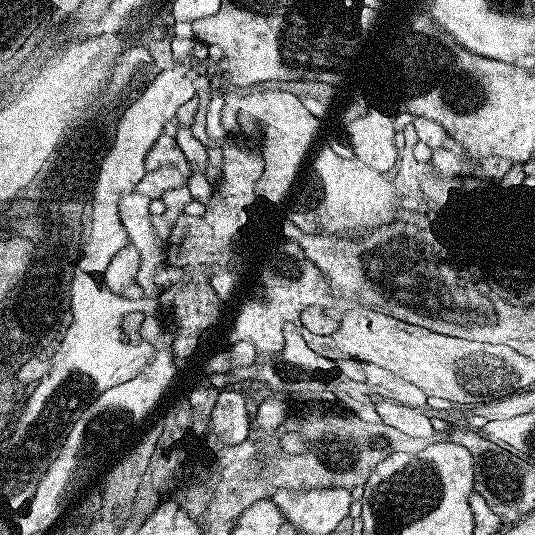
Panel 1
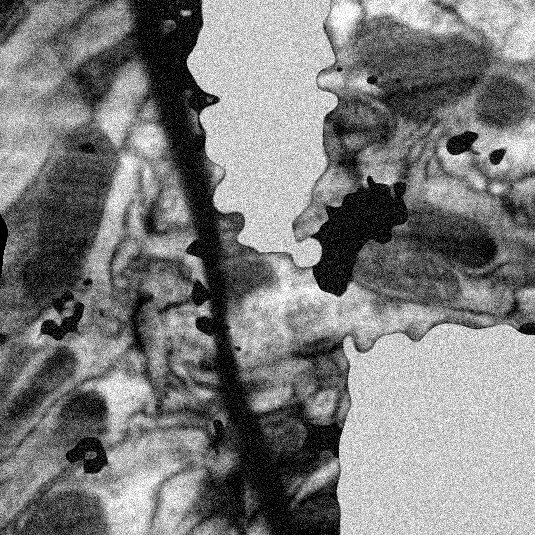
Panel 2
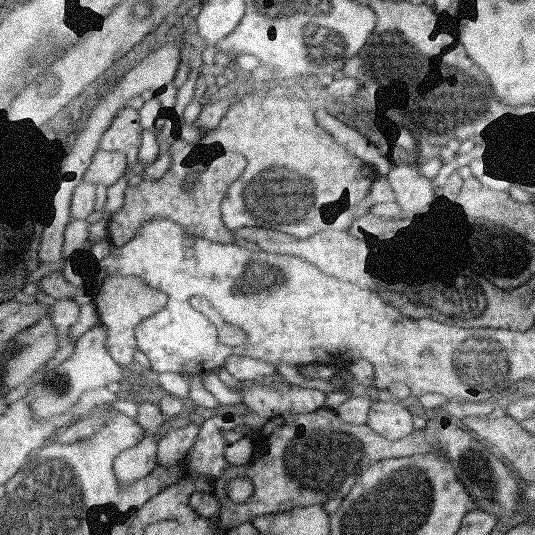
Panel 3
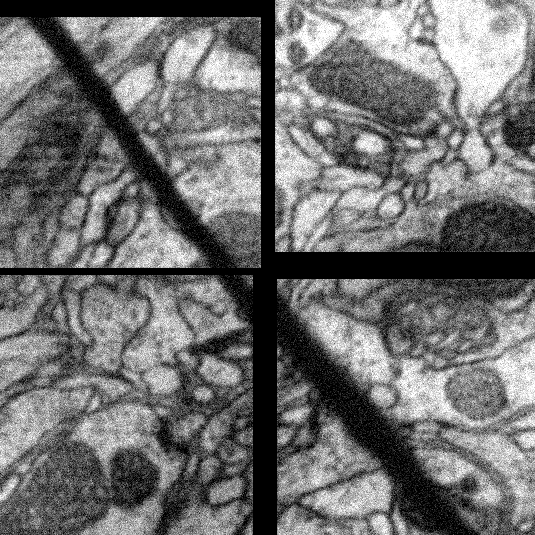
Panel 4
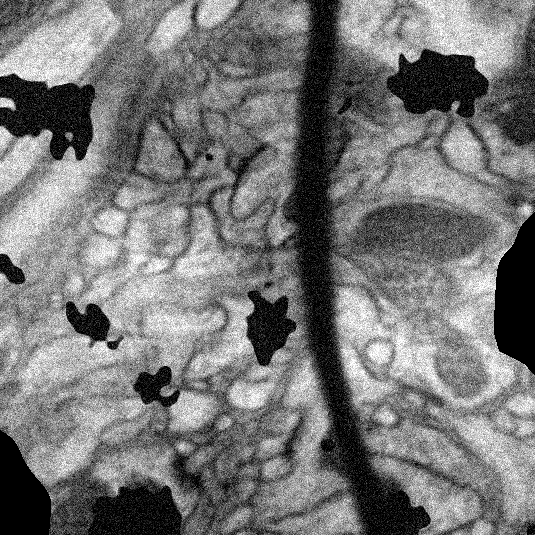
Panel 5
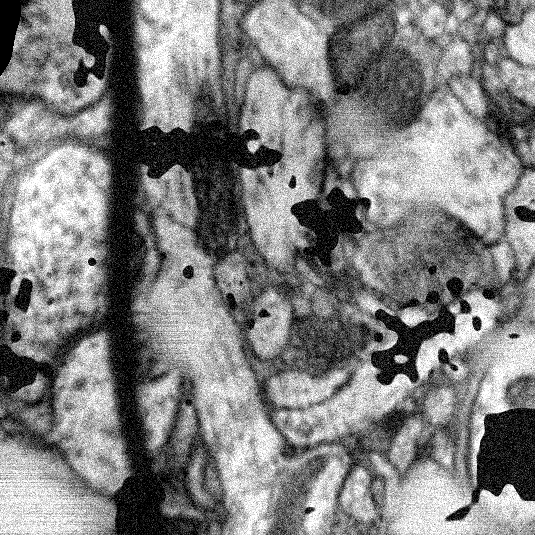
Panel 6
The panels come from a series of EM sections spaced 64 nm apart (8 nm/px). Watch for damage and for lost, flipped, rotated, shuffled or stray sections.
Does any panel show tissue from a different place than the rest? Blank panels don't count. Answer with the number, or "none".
6

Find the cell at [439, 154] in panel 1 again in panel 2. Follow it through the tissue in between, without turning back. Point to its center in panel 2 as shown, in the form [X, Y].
[473, 178]

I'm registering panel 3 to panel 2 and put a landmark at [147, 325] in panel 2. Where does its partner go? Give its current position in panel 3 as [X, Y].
[110, 302]

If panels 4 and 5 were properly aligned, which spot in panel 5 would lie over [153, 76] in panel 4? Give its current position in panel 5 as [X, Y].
[188, 20]

